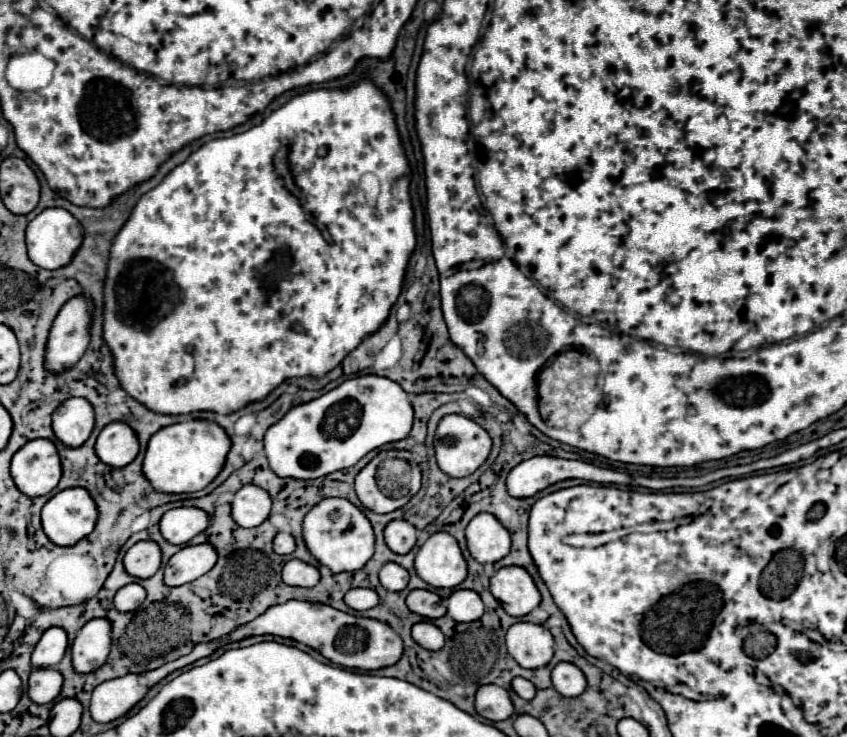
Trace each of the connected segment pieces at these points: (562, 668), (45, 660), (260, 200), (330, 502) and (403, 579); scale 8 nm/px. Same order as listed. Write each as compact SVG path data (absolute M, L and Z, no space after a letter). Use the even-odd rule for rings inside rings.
M560 662L552 670L552 684L562 696L574 698L586 690L586 676L572 662Z
M48 628L40 642L36 644L34 652L32 652L32 666L38 666L38 668L54 668L64 652L68 648L68 636L66 636L66 630L64 628Z
M364 80L364 82L360 82L360 84L352 86L352 88L348 88L348 90L312 90L312 92L304 92L304 94L300 94L300 96L294 96L294 98L292 98L288 104L284 104L280 110L272 112L260 126L254 126L254 128L250 128L250 130L246 130L246 132L242 132L242 134L234 134L234 136L228 136L228 138L216 138L216 140L212 140L212 142L206 142L202 148L198 148L196 152L192 152L190 158L188 158L184 164L176 166L176 168L174 168L174 170L172 170L156 188L152 188L150 192L146 192L146 194L136 202L136 206L134 206L130 218L126 220L126 224L122 226L122 230L118 232L118 236L114 238L114 244L110 246L110 262L108 262L106 282L104 282L104 340L106 340L108 348L114 352L114 370L116 370L118 380L122 380L122 388L126 388L126 392L128 392L130 396L134 396L134 400L146 404L150 410L160 412L160 414L188 414L188 412L198 412L198 410L214 410L214 412L230 414L230 412L236 412L236 410L244 408L244 406L250 404L250 402L258 402L258 400L266 398L270 390L274 390L278 384L282 384L282 382L288 380L288 378L298 378L298 376L324 376L326 372L330 372L334 366L338 366L338 364L342 362L342 358L344 358L348 352L352 352L352 350L360 344L360 340L362 340L364 336L376 332L376 330L386 322L388 312L390 312L390 306L396 302L396 298L398 298L398 294L400 294L402 280L404 280L404 272L406 272L406 266L408 266L408 258L410 258L410 254L412 254L412 250L414 250L414 246L416 246L416 232L414 232L414 224L412 224L412 206L410 206L408 184L410 184L410 168L408 168L408 162L406 162L406 156L404 156L404 150L402 150L402 144L400 144L400 136L398 136L398 130L396 130L396 124L394 124L394 112L390 110L390 104L388 104L384 92L378 90L370 80ZM280 148L286 148L288 168L290 168L290 174L292 174L292 180L294 180L296 190L302 194L304 204L300 204L298 198L296 198L292 192L288 192L288 190L284 188L282 178L280 178L280 176L276 174L276 170L274 170L274 162L272 162L272 160L274 160L274 156L276 156L276 152L278 152ZM366 172L372 172L372 174L376 174L376 176L380 178L380 194L378 194L376 206L370 206L370 204L366 202L366 196L364 196L364 192L362 192L360 186L358 186L360 176L366 174ZM140 258L148 258L148 260L154 260L154 262L162 264L162 266L164 266L162 270L164 270L164 274L166 274L164 280L168 280L168 290L174 292L174 290L176 290L174 282L176 282L178 288L180 288L180 292L182 292L182 298L180 298L180 302L178 302L176 306L152 306L152 324L158 322L160 318L162 318L162 320L160 320L158 324L150 326L146 332L140 330L140 328L134 328L134 326L128 324L128 322L124 322L124 320L118 316L118 312L116 312L116 284L118 284L118 278L120 278L122 270L124 270L130 262L140 260Z
M322 498L304 518L304 542L310 554L332 572L360 570L374 554L374 530L366 514L346 498Z
M388 562L382 566L380 570L380 582L386 590L390 592L398 592L398 590L404 590L408 586L408 572L406 568L402 568L400 564L396 562Z

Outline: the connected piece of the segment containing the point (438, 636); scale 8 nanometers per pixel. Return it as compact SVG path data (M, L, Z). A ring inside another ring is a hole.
M422 620L412 626L412 638L426 650L440 650L444 644L442 632L428 620Z

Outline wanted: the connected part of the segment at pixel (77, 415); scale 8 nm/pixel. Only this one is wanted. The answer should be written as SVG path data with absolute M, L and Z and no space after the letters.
M86 398L64 400L54 412L54 434L66 446L82 446L94 428L94 408Z

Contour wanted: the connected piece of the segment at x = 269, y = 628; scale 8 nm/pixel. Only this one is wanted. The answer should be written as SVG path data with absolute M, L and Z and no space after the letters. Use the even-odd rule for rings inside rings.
M290 600L290 602L268 608L262 616L258 616L250 624L244 624L242 628L236 628L228 636L224 636L222 644L236 642L248 636L258 636L258 634L292 638L296 642L302 642L318 650L324 658L340 666L358 668L358 670L380 670L386 666L394 666L404 654L402 638L386 622L352 616L336 608L330 608L326 604L310 604L302 600Z

